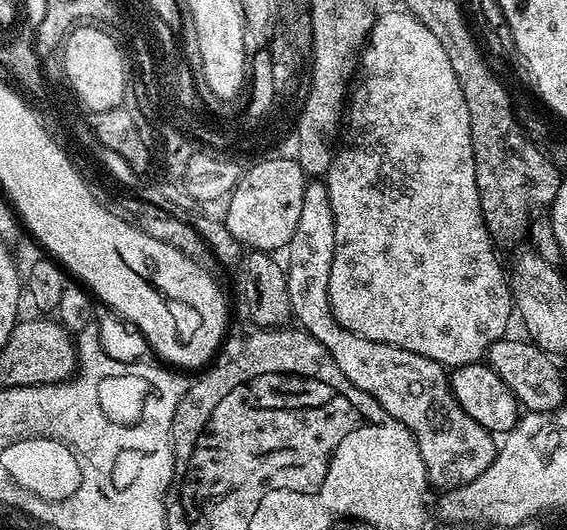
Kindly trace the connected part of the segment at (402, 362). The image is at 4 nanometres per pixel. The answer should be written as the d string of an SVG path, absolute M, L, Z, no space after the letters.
M314 177L309 180L304 189L304 206L300 209L300 221L296 224L296 233L292 233L292 241L288 248L290 263L285 264L286 280L288 281L288 301L290 302L290 314L296 320L297 326L306 331L328 353L332 353L332 361L340 365L340 373L356 385L356 389L364 389L364 393L372 396L377 403L396 421L403 423L416 437L416 445L420 445L420 457L424 457L426 477L431 484L438 489L451 487L463 487L464 484L480 477L488 465L498 455L499 444L495 436L484 429L456 401L456 397L450 388L450 377L447 368L441 363L432 361L428 357L420 357L420 353L412 353L408 349L400 349L396 345L388 345L384 341L368 341L368 337L360 337L348 329L344 329L332 313L332 305L328 297L328 277L332 265L332 253L336 249L336 225L332 217L332 201L328 201L328 189L321 178Z

